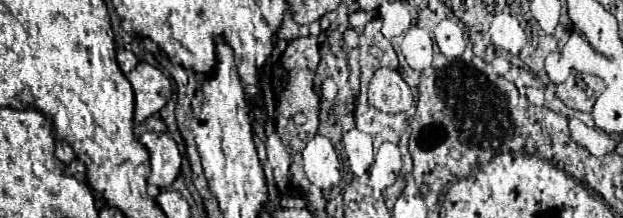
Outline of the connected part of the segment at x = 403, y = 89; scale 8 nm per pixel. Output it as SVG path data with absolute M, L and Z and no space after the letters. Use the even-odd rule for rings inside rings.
M377 69L369 83L369 103L383 113L403 113L413 105L413 95L399 71Z

